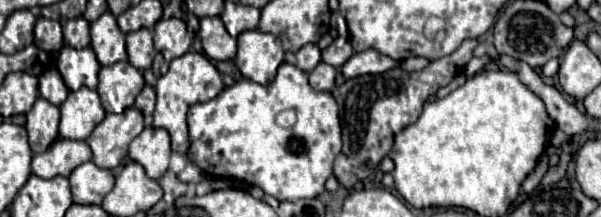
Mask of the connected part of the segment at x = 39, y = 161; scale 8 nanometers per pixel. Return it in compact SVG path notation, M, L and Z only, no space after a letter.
M58 138L46 152L32 158L32 172L40 178L70 176L72 170L92 158L92 150L82 140Z

